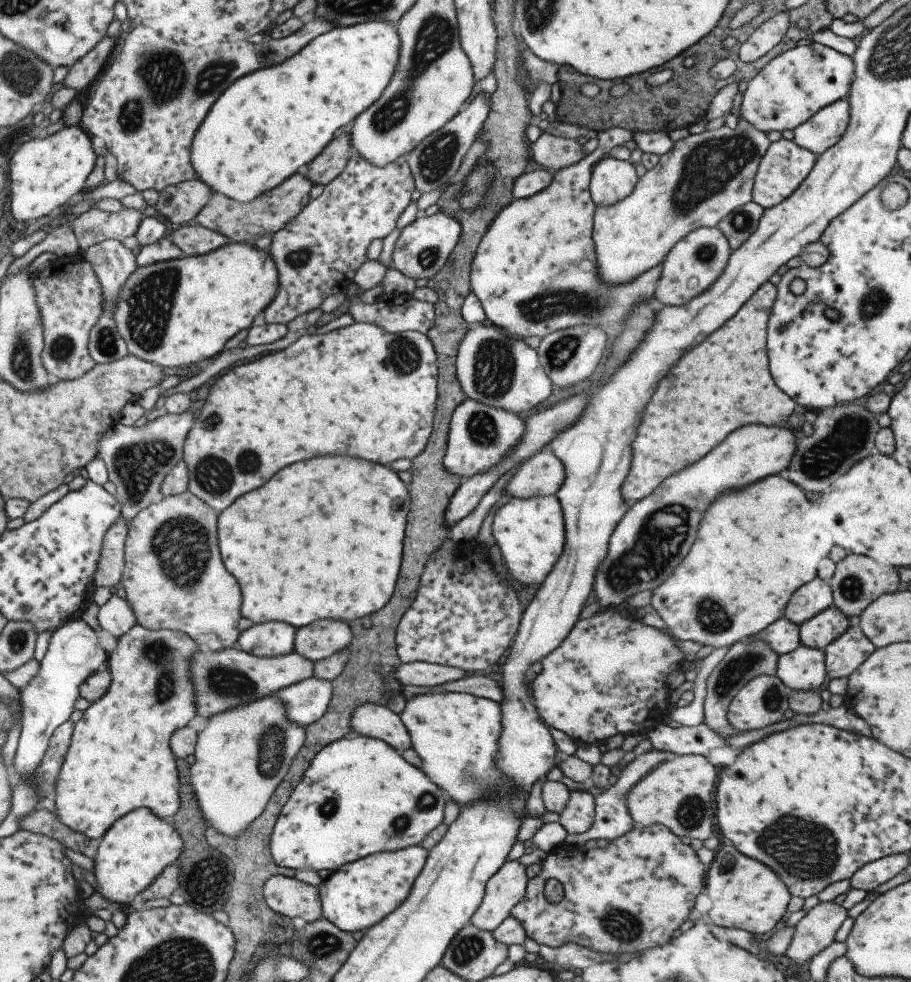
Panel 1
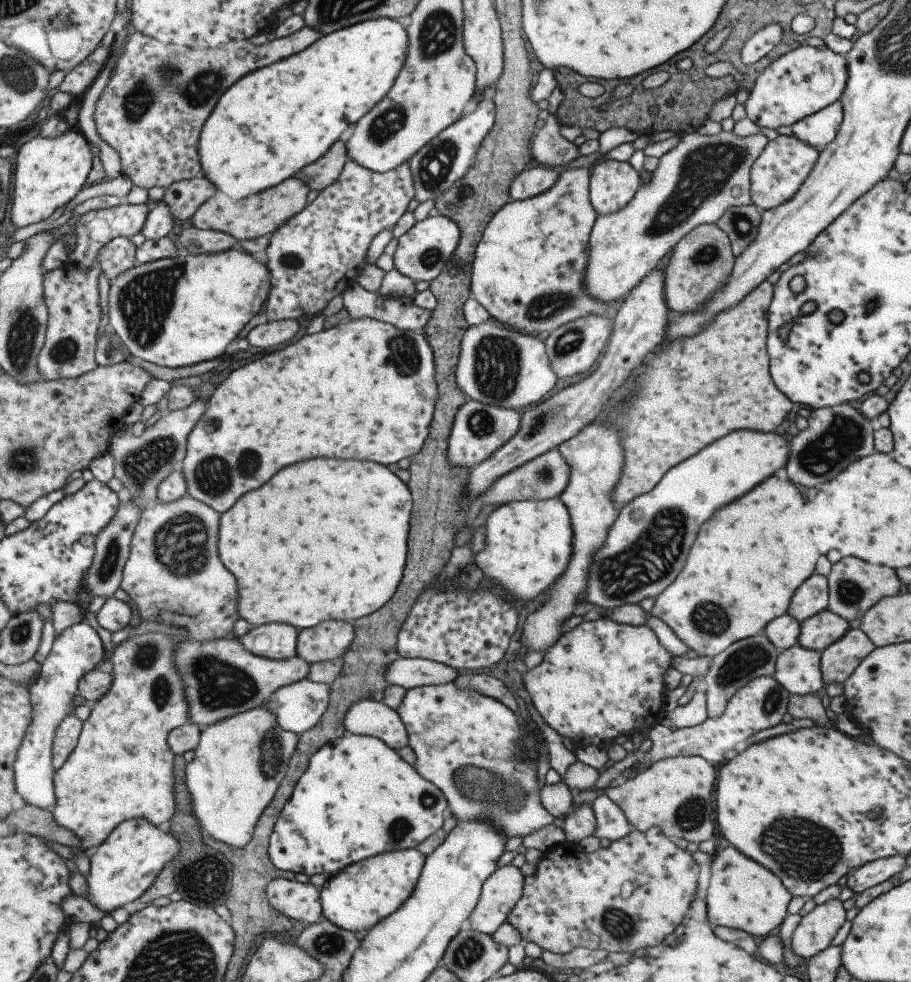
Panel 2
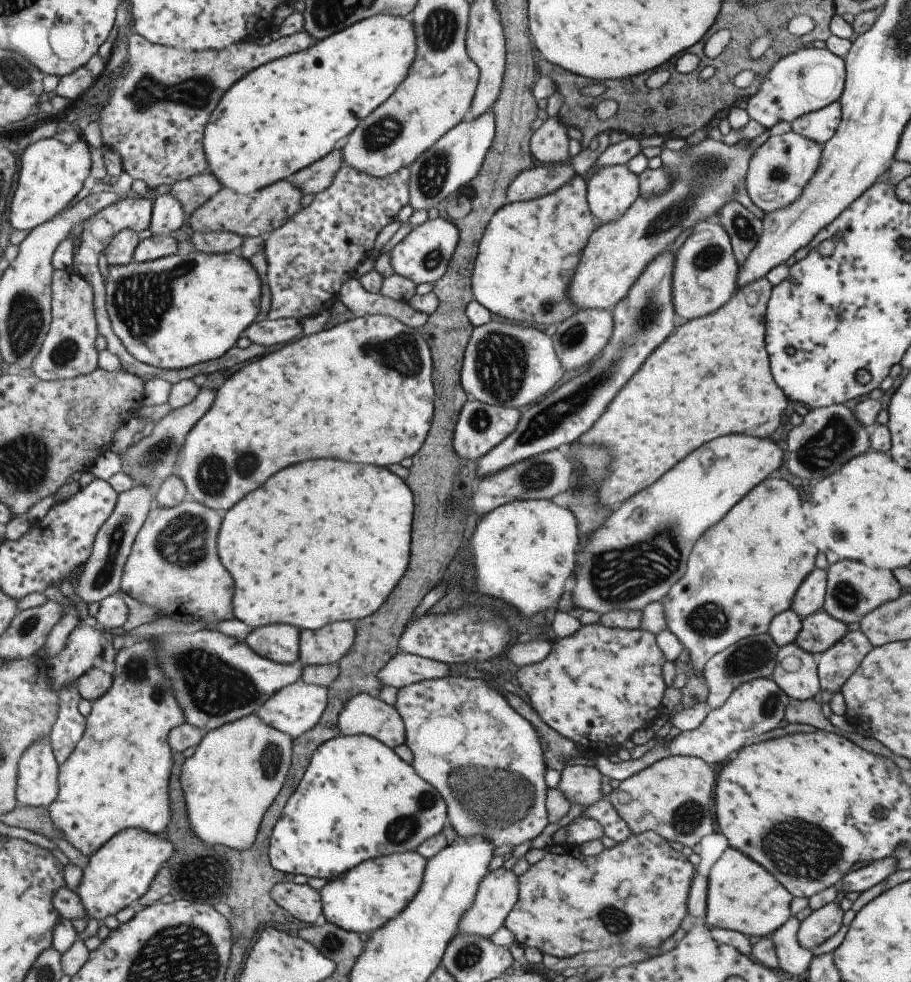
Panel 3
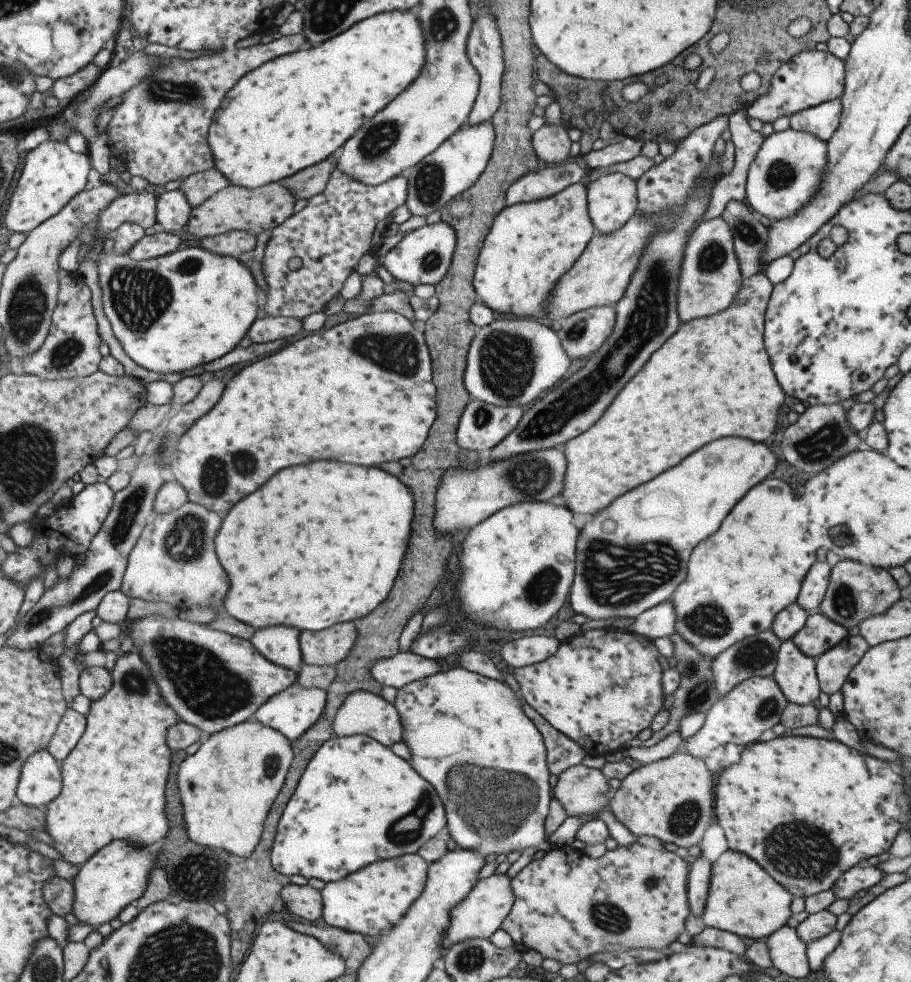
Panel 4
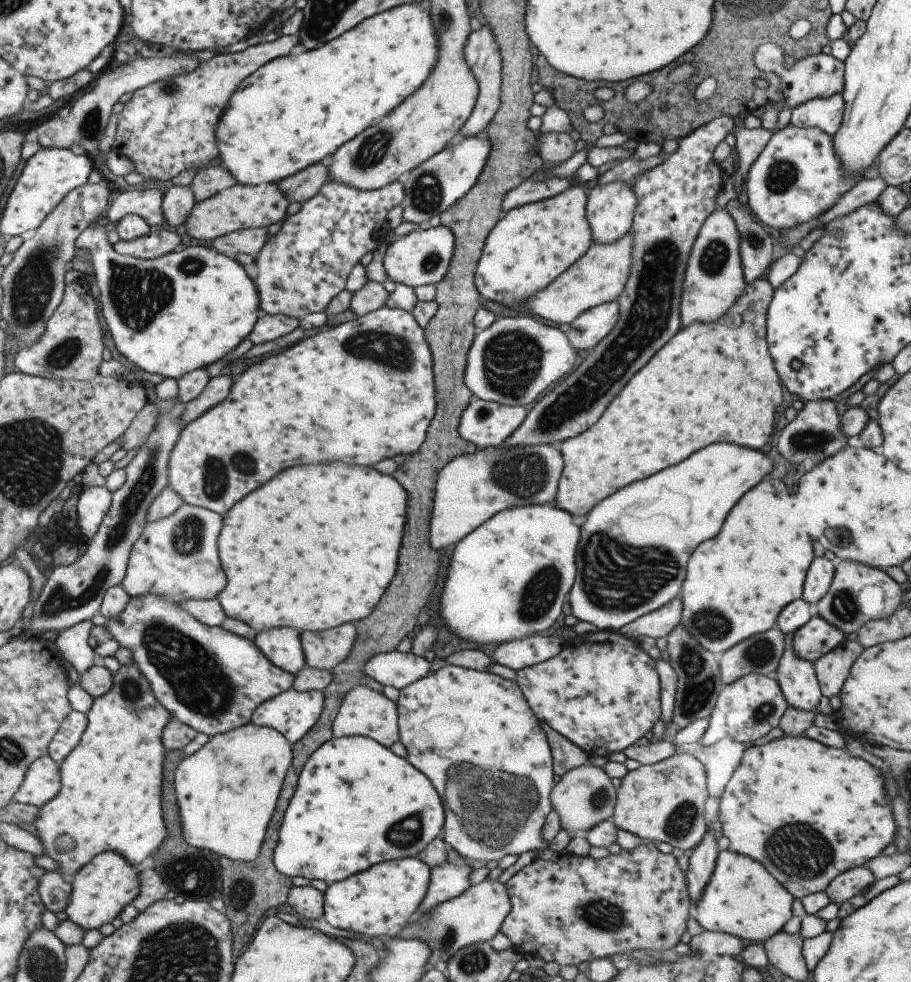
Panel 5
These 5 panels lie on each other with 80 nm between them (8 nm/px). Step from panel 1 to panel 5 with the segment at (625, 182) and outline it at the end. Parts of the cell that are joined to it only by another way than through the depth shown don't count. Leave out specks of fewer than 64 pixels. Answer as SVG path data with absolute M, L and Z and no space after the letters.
M624 181L593 186L585 203L592 240L605 244L621 238L632 226L635 207L636 196Z

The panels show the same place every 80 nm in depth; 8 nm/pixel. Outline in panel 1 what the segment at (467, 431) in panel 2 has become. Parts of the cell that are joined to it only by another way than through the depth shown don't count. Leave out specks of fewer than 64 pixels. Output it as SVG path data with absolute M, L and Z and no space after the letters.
M464 398L450 417L449 436L446 437L442 465L459 480L480 475L497 466L524 435L525 425L513 413L496 409L470 398Z

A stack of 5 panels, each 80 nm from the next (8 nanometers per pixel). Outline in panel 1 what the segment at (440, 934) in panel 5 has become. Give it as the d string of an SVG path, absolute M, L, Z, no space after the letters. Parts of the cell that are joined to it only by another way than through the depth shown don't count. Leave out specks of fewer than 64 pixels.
M507 859L484 886L484 895L471 915L469 924L479 930L492 931L523 898L529 880L518 859Z

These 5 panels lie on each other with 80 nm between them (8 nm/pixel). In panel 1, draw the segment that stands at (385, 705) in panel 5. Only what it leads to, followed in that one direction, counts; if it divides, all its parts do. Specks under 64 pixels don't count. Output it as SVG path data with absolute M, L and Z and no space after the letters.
M378 703L360 706L351 718L351 728L353 734L384 740L399 753L411 749L413 745L401 715L394 714Z

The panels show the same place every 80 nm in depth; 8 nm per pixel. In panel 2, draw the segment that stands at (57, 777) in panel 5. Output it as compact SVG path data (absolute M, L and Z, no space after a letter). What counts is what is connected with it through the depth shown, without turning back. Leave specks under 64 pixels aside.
M80 621L65 629L55 640L52 651L42 664L40 675L31 685L31 704L33 704L33 722L27 730L27 736L19 748L15 762L15 781L18 794L27 805L53 812L57 805L55 787L55 764L53 764L53 746L59 724L75 712L75 696L80 694L81 680L98 669L105 659L106 648L100 631L85 621Z

